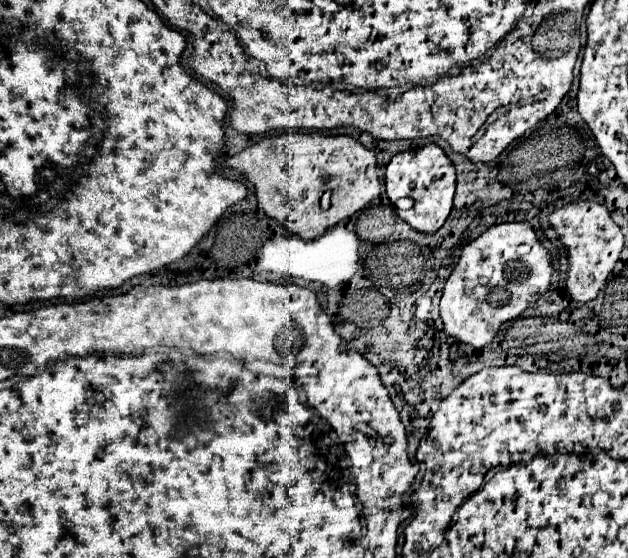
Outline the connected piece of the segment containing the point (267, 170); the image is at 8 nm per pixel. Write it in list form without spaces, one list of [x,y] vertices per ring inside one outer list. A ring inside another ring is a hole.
[[[295,131],[270,136],[226,158],[222,166],[238,170],[250,184],[254,184],[254,194],[264,214],[284,224],[300,238],[322,236],[328,228],[344,218],[350,218],[380,194],[374,152],[343,134]],[[326,174],[330,180],[324,180]],[[326,190],[332,192],[332,204],[326,212],[322,212],[320,196]]]

